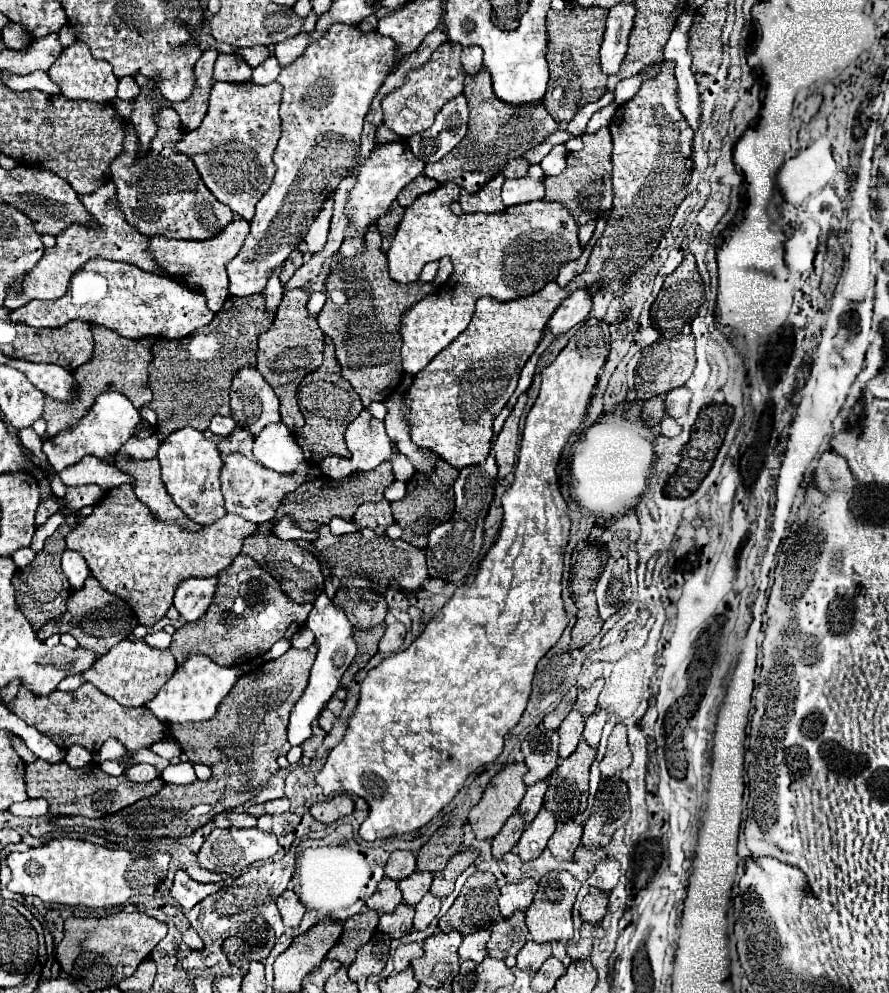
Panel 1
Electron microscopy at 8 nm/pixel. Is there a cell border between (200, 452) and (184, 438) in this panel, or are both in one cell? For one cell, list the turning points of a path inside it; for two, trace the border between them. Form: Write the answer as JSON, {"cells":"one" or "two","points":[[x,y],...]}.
{"cells":"one","points":[[200,450]]}

